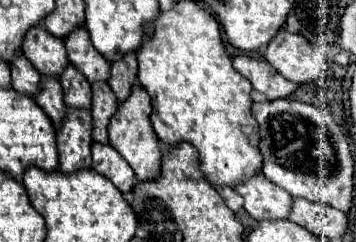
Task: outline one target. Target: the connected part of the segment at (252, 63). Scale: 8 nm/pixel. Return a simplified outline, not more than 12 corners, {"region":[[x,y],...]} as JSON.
{"region":[[234,56],[232,66],[268,100],[286,98],[296,84],[266,60]]}

